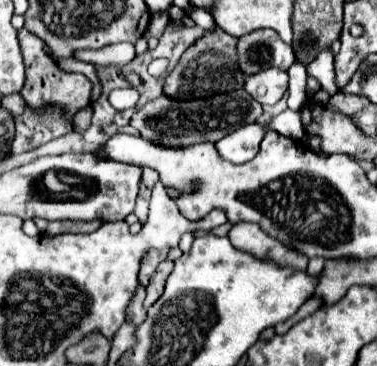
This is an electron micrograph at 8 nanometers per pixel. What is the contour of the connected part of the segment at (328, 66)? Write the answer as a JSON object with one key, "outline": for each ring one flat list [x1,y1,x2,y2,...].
{"outline":[[331,48,321,50,319,56,306,68,308,74,319,78,323,90,327,90,329,94,335,94,335,86,333,86,333,52,331,52]]}

